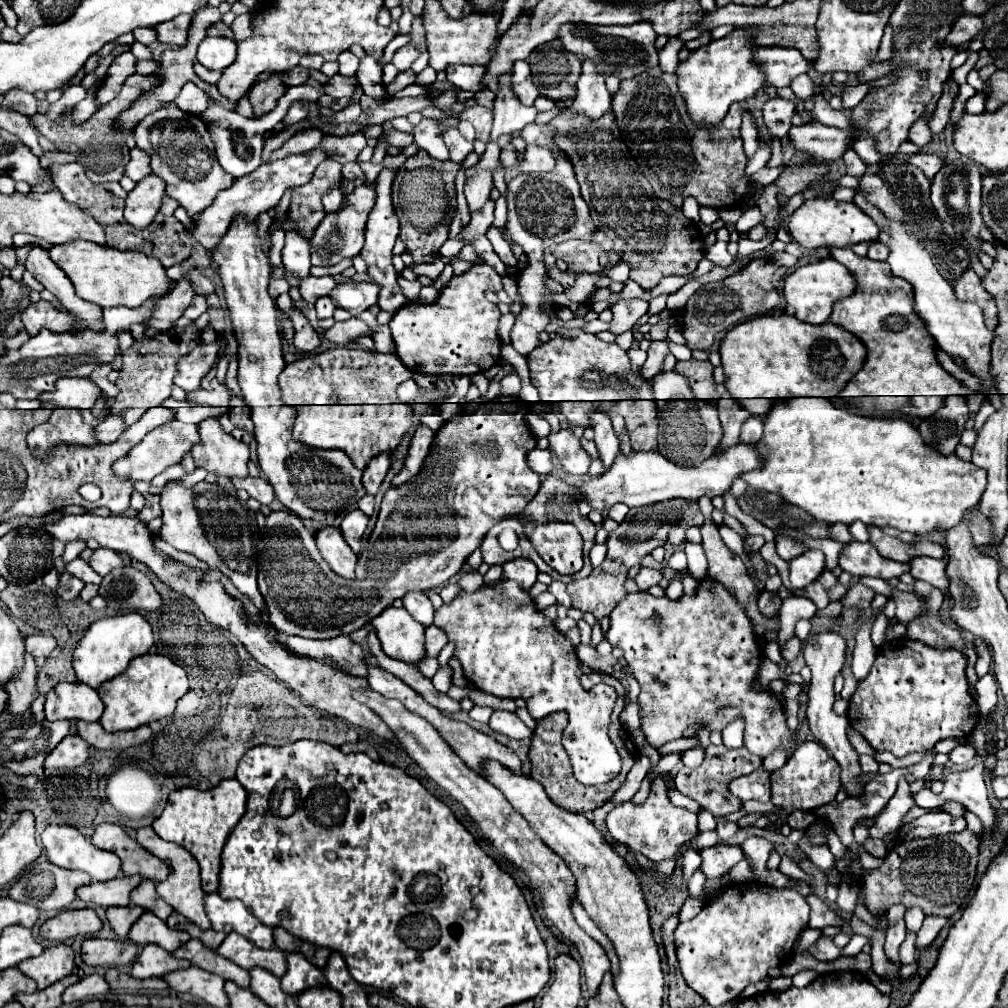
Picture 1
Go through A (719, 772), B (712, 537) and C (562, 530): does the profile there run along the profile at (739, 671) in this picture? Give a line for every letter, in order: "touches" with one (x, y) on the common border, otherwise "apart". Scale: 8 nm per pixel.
A: touches (752, 753)
B: touches (734, 596)
C: apart

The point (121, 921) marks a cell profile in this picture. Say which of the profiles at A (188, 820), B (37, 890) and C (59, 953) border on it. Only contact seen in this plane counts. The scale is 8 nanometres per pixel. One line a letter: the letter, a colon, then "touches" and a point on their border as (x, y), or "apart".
A: apart
B: apart
C: apart

